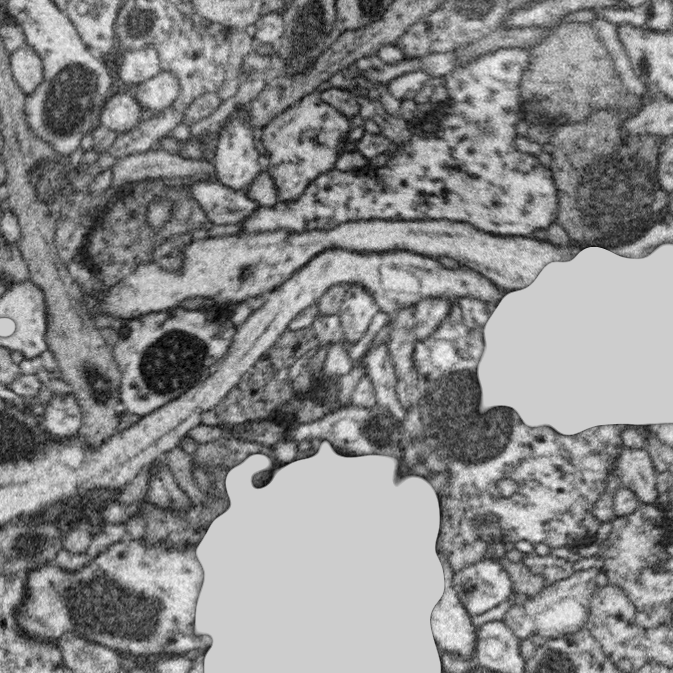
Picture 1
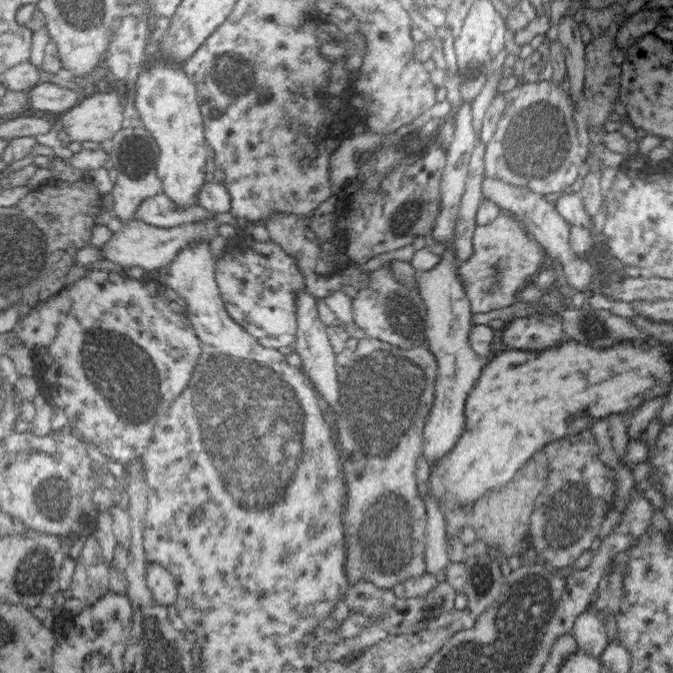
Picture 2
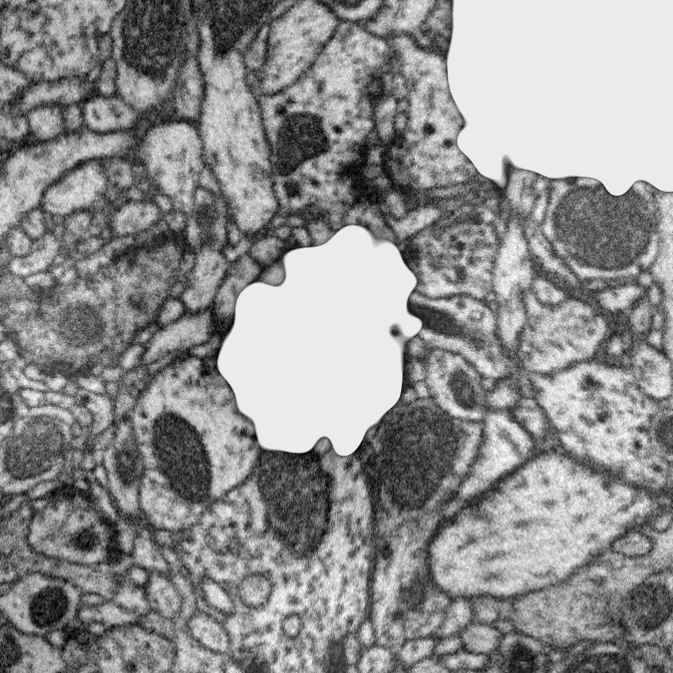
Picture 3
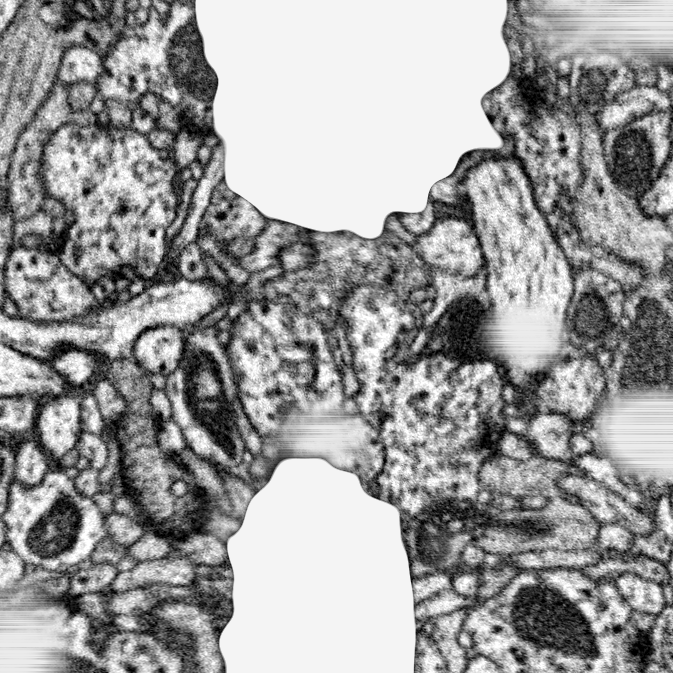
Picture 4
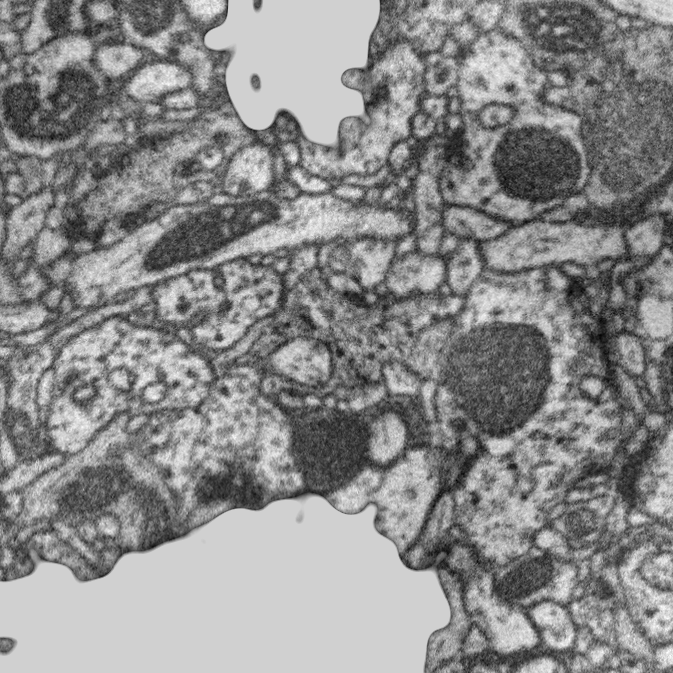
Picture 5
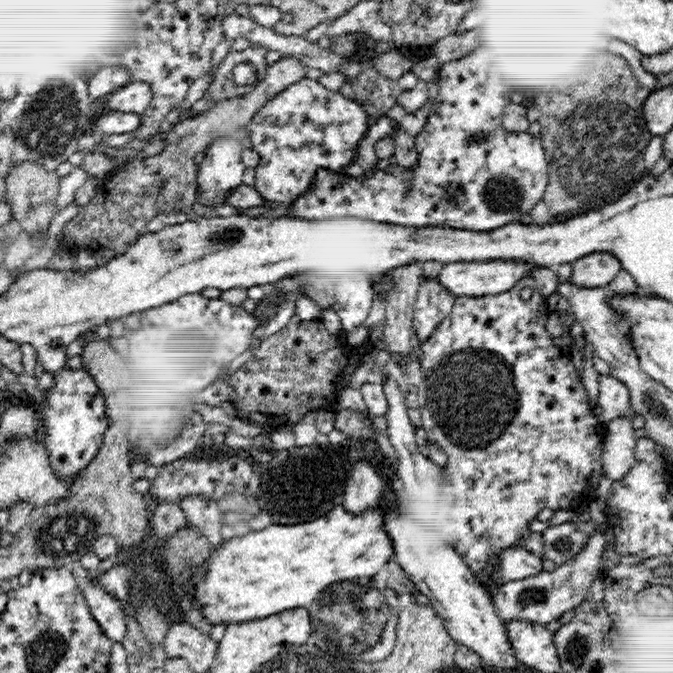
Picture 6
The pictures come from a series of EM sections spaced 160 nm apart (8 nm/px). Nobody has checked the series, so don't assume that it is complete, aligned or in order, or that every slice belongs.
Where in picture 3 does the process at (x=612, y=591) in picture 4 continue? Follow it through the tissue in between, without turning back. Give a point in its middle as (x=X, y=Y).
(x=135, y=659)

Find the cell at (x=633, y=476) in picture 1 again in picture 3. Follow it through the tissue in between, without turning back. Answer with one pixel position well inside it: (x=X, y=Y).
(x=653, y=371)

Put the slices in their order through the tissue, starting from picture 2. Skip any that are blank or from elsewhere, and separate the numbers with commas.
2, 3, 4, 5, 6, 1

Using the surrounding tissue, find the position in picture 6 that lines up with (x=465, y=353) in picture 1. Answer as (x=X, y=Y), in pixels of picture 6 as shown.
(x=455, y=340)

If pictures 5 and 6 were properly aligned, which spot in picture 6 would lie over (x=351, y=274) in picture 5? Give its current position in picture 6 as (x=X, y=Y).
(x=338, y=302)

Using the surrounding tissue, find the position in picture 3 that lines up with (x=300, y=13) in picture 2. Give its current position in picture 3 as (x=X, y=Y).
(x=368, y=79)

